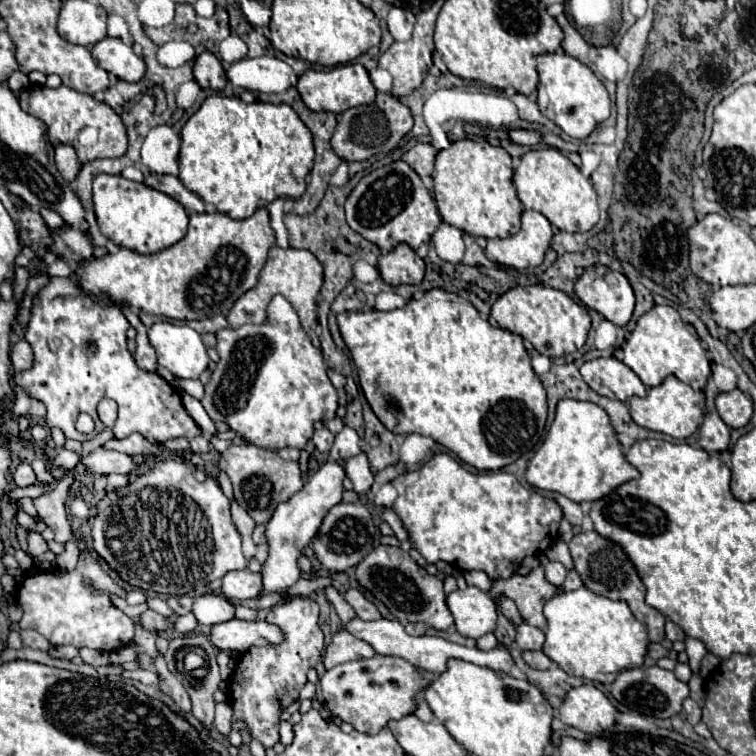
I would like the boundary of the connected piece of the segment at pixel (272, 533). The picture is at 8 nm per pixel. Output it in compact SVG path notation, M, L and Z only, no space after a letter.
M327 461L315 473L309 475L309 479L305 481L305 485L299 493L295 493L287 501L279 503L279 507L275 509L271 519L265 523L265 537L267 537L267 545L269 545L269 557L261 567L263 589L261 589L259 597L269 595L269 593L279 593L285 599L289 597L287 595L289 587L295 585L301 579L301 569L299 569L297 561L299 561L303 549L311 543L311 539L319 531L321 521L327 515L327 511L341 501L343 479L345 479L343 467L335 461Z

